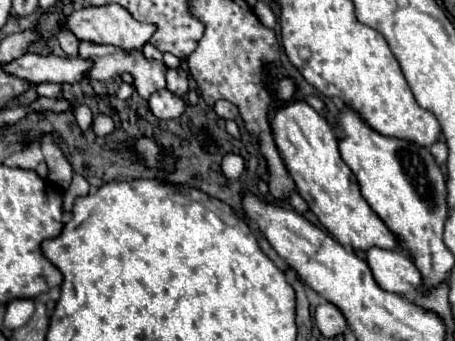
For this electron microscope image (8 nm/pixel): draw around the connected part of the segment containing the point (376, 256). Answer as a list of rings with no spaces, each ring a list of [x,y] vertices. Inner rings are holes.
[[[371,247],[367,263],[377,279],[377,285],[391,293],[409,293],[421,285],[421,273],[413,261],[395,249]]]

